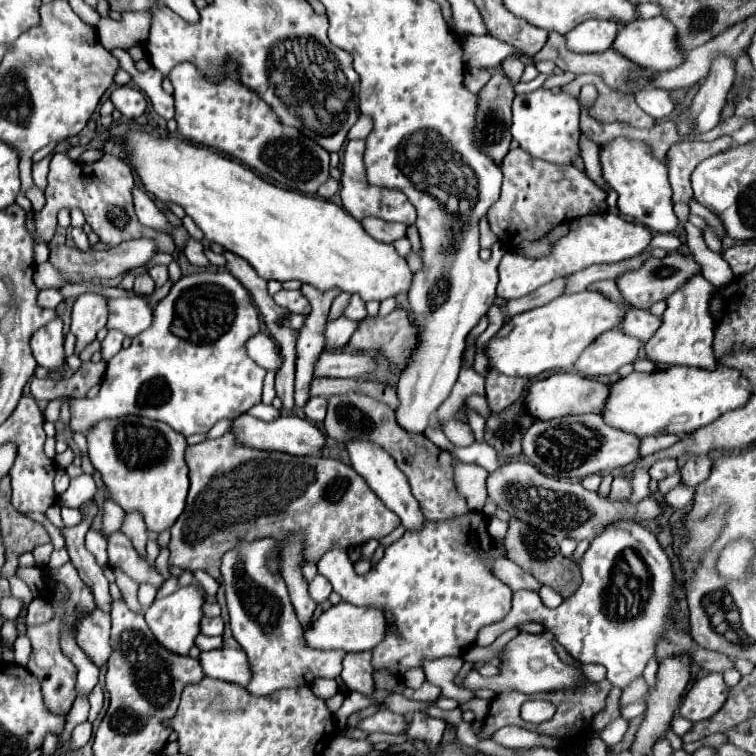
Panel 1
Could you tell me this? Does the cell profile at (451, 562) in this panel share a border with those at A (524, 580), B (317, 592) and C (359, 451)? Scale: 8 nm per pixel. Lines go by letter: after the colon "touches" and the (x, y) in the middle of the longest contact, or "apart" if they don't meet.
A: touches (497, 576)
B: touches (327, 580)
C: touches (416, 529)

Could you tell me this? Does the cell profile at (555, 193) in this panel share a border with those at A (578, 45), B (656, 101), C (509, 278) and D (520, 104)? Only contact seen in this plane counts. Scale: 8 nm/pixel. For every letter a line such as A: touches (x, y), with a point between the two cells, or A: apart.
A: apart
B: apart
C: touches (588, 214)
D: touches (543, 159)

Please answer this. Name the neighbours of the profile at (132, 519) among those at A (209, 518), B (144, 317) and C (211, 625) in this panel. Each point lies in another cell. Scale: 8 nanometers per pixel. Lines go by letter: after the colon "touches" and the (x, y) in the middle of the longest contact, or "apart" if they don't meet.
A: apart
B: apart
C: apart

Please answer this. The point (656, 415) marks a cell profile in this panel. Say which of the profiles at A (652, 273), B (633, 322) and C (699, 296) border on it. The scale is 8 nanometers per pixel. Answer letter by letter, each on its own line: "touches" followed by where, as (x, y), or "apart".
A: apart
B: apart
C: touches (696, 366)

